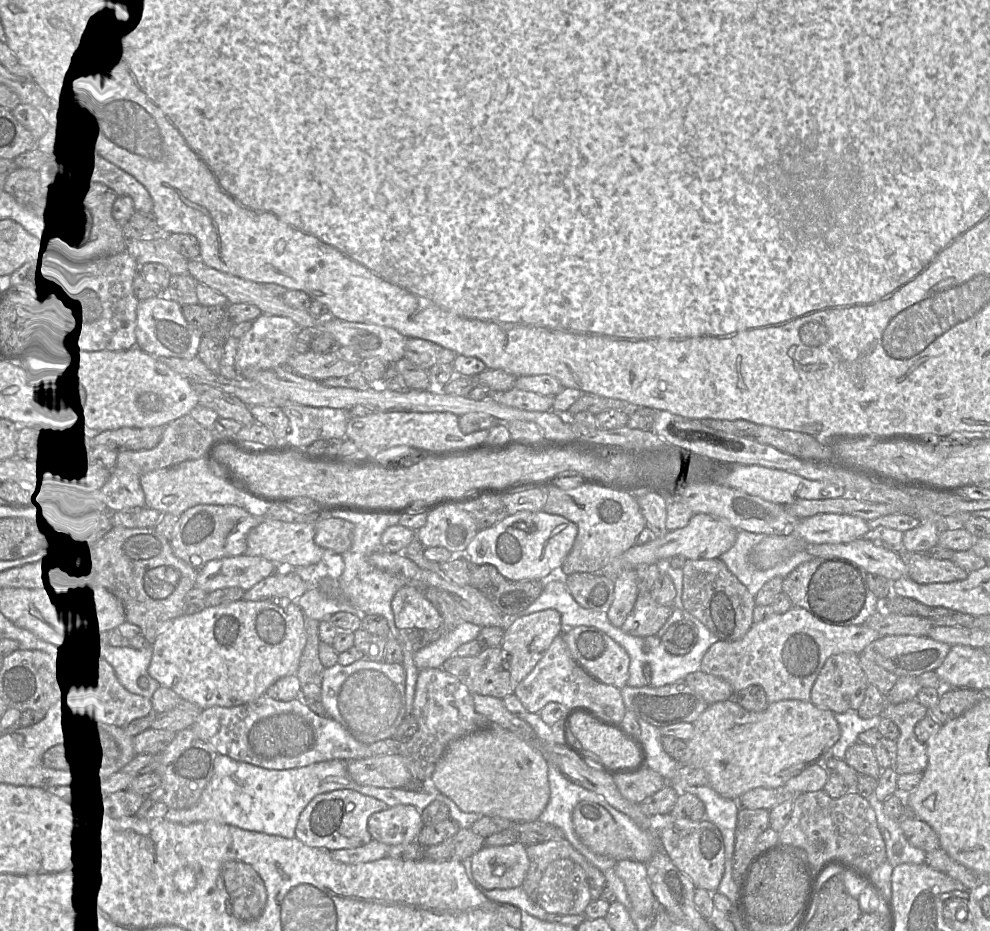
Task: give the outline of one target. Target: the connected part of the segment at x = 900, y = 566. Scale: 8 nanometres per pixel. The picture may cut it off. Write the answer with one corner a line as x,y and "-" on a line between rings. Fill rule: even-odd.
864,538
840,544
809,544
805,551
813,557
847,560
867,573
884,576
891,582
907,576
901,553
877,546

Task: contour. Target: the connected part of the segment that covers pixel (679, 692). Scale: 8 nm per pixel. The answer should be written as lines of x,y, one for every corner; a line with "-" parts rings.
684,681
661,687
631,687
626,685
621,690
626,710
632,711
638,718
658,728
679,724
694,723
709,706
706,701

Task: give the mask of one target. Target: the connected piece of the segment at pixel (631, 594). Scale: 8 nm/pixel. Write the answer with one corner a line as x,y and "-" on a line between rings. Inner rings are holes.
625,570
614,579
614,600
607,615
612,625
621,628
638,597
635,570

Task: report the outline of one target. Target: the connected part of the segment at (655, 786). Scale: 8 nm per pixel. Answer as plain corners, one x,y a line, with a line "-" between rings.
648,767
637,773
617,775
614,782
621,795
634,803
653,795
667,783
664,777

